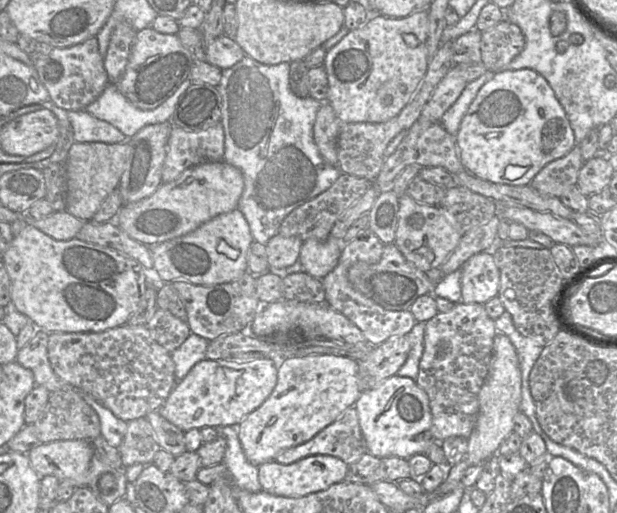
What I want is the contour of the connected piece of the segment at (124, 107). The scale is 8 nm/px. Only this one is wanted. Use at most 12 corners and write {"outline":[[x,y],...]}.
{"outline":[[187,78],[160,106],[141,110],[114,84],[85,111],[130,138],[147,125],[170,121]]}

